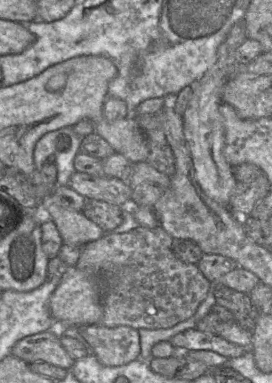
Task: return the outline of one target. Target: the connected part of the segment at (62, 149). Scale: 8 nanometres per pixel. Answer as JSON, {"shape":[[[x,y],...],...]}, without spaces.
{"shape":[[[71,126],[43,135],[33,151],[35,169],[40,170],[48,157],[54,158],[57,168],[57,185],[68,186],[74,168],[74,158],[84,137],[76,134]]]}

